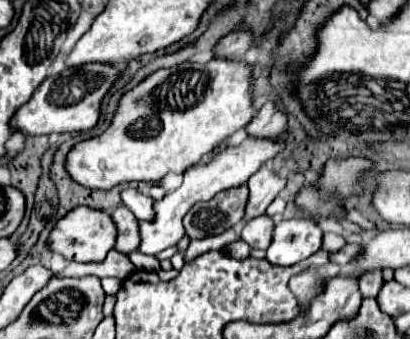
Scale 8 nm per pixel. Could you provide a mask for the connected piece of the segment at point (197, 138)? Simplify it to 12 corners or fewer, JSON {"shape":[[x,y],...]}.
{"shape":[[156,71],[70,177],[106,191],[184,173],[254,117],[252,71]]}

